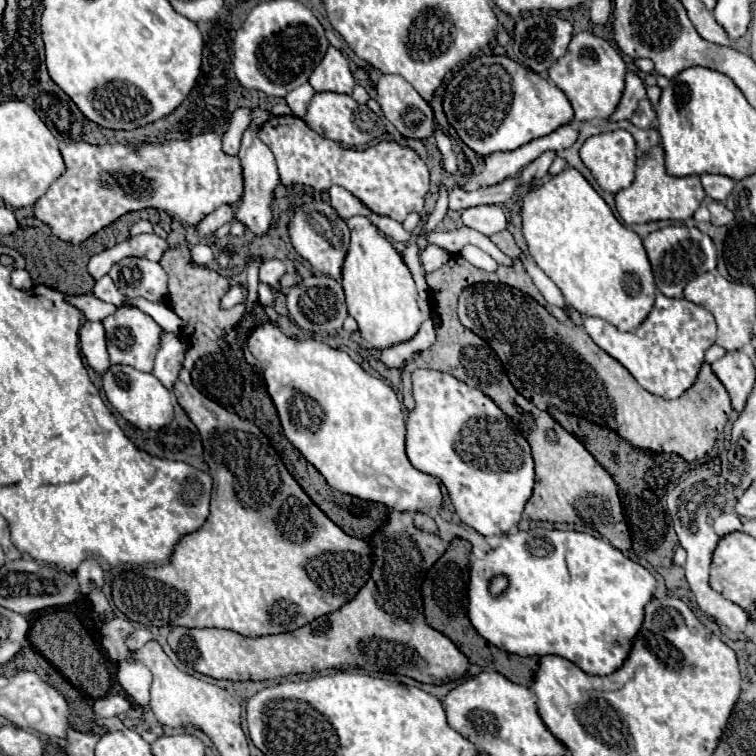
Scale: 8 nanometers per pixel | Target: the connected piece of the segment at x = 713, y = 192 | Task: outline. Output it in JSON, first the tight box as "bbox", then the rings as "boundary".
{"bbox":[701,174,735,202],"boundary":[[[703,174],[701,182],[705,188],[705,194],[713,200],[719,200],[719,202],[725,202],[725,198],[731,194],[731,190],[735,186],[733,178],[727,178],[721,174]]]}

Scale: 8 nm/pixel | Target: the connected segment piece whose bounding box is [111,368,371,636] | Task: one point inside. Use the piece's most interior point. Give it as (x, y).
(267, 560)

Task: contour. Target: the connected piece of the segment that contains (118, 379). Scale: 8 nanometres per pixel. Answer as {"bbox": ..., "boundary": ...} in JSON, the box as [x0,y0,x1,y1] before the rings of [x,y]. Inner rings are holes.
{"bbox":[103,366,173,430],"boundary":[[[111,366],[103,374],[103,390],[111,406],[139,430],[159,430],[173,418],[171,392],[149,372],[141,372],[131,366]]]}

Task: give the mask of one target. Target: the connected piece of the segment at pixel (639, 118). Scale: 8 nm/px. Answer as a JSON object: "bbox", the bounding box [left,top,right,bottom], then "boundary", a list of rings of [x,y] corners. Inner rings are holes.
{"bbox":[631,98,655,128],"boundary":[[[643,98],[643,100],[639,102],[637,110],[635,110],[633,116],[631,116],[631,122],[633,122],[635,126],[639,126],[639,128],[653,128],[655,112],[653,112],[653,108],[651,108],[651,104],[649,104],[647,98]]]}

